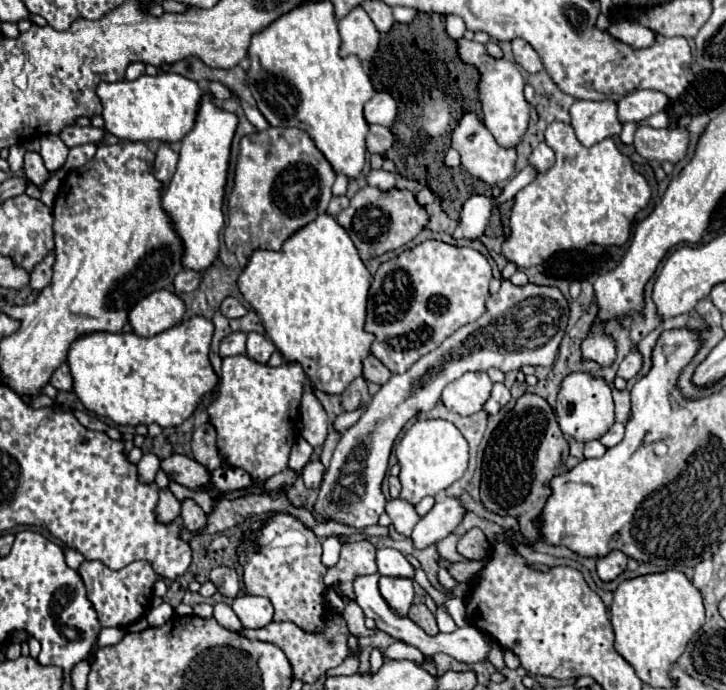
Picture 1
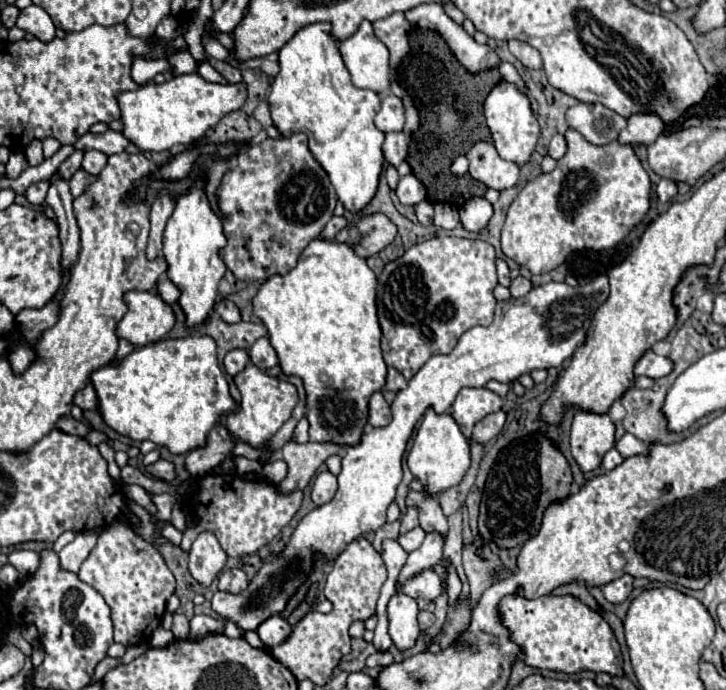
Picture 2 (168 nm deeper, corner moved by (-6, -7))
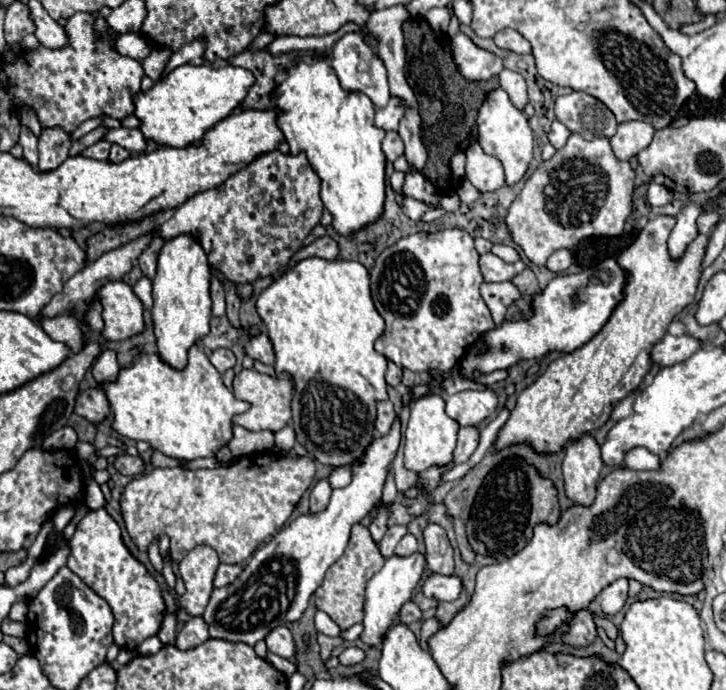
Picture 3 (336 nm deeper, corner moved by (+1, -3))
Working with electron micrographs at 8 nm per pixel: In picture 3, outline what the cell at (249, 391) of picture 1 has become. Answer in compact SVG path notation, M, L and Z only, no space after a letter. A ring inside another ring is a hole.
M241 370L235 380L233 380L233 394L239 400L245 400L251 404L251 408L243 414L237 414L233 418L233 424L239 424L251 432L259 432L259 430L271 430L277 432L279 428L283 428L289 420L291 420L291 394L293 394L293 386L289 380L279 380L279 378L271 378L267 374L259 374L257 370Z

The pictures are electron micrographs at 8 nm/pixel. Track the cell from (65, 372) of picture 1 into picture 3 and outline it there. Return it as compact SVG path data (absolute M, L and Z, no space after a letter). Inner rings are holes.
M87 388L79 392L75 402L75 412L93 424L101 422L109 414L109 404L105 398L105 392L101 388Z

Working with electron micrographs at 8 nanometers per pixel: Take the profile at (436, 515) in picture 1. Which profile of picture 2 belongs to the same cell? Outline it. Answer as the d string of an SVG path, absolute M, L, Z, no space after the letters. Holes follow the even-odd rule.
M428 534L426 540L422 542L422 546L408 554L408 560L402 566L402 572L396 580L396 592L400 594L400 588L408 578L412 578L424 570L432 570L436 564L440 564L442 548L444 548L444 538L440 534Z

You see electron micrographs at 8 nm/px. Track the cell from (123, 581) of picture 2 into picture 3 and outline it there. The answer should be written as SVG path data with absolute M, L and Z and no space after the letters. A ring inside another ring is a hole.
M91 510L87 514L73 538L69 538L71 556L67 568L75 572L91 590L95 590L113 610L113 640L123 650L135 650L145 638L157 634L165 618L165 600L161 596L159 582L149 574L149 570L129 552L123 542L121 526L111 518L111 514L101 510Z

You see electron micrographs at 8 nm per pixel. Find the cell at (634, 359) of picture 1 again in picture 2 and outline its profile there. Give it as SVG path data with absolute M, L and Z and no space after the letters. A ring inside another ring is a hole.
M648 350L640 362L634 368L636 376L650 376L650 378L662 378L668 376L674 370L674 362L668 356L660 356L654 350Z

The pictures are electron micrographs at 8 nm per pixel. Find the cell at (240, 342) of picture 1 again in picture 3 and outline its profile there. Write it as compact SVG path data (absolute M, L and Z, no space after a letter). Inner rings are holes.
M219 348L219 350L215 350L215 352L209 356L209 360L211 360L211 364L213 364L221 374L225 374L225 370L229 370L229 368L235 366L235 354L233 354L229 348Z

